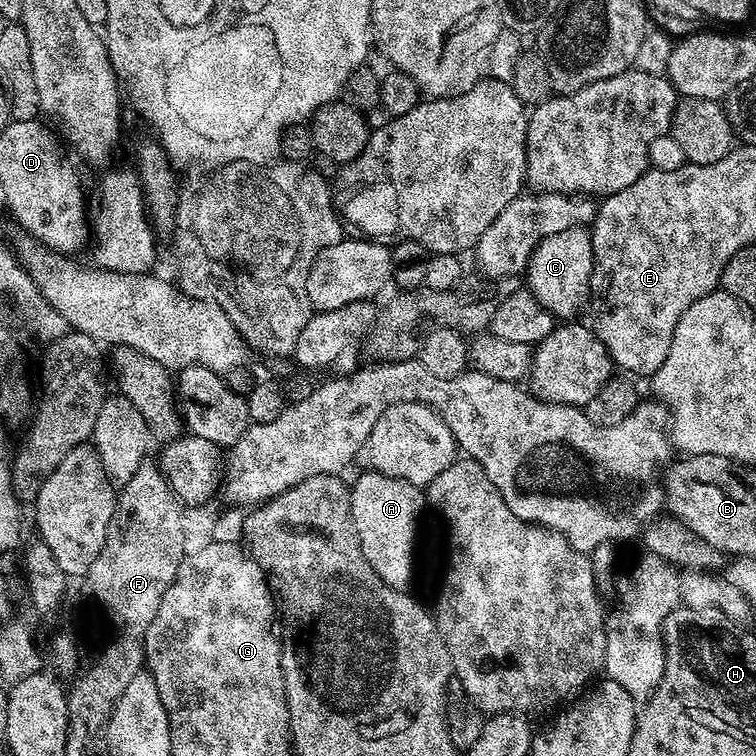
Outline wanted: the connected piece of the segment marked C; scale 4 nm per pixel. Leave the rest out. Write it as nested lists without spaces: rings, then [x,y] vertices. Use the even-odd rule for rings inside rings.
[[[576,227],[544,239],[531,254],[524,276],[528,290],[538,298],[539,304],[555,319],[568,322],[577,319],[579,317],[577,315],[583,309],[585,311],[591,303],[594,268],[595,260],[593,258],[591,233],[585,227]]]

